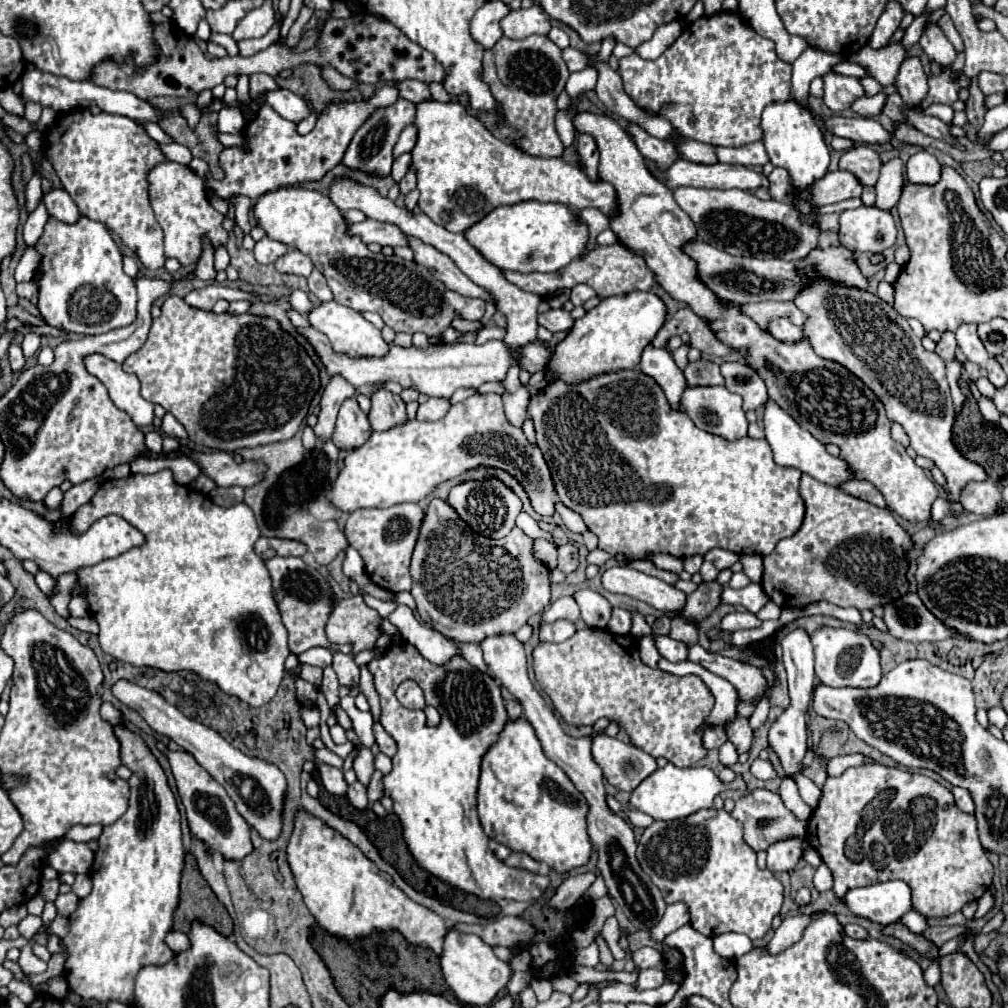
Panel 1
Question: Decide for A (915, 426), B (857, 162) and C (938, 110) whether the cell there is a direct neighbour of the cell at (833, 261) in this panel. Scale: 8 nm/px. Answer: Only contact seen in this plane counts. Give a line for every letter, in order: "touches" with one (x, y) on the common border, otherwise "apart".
A: touches (845, 284)
B: apart
C: apart

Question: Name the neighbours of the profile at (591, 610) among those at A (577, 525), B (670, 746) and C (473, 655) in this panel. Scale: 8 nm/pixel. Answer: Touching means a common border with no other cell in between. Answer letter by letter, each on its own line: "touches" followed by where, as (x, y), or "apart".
A: apart
B: touches (597, 627)
C: apart

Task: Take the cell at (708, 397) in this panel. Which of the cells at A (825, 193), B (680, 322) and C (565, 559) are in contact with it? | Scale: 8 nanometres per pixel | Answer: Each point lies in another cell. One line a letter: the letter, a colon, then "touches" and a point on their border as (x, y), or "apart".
A: apart
B: apart
C: apart

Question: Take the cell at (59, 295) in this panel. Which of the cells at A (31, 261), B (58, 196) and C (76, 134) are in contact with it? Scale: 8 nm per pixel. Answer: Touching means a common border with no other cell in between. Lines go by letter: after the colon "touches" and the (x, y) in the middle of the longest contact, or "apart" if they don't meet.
A: touches (40, 259)
B: touches (66, 223)
C: touches (101, 223)

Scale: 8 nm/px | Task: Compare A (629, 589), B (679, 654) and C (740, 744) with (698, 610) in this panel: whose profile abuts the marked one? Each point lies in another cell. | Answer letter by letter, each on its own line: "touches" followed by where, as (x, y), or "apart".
A: touches (685, 606)
B: apart
C: apart

